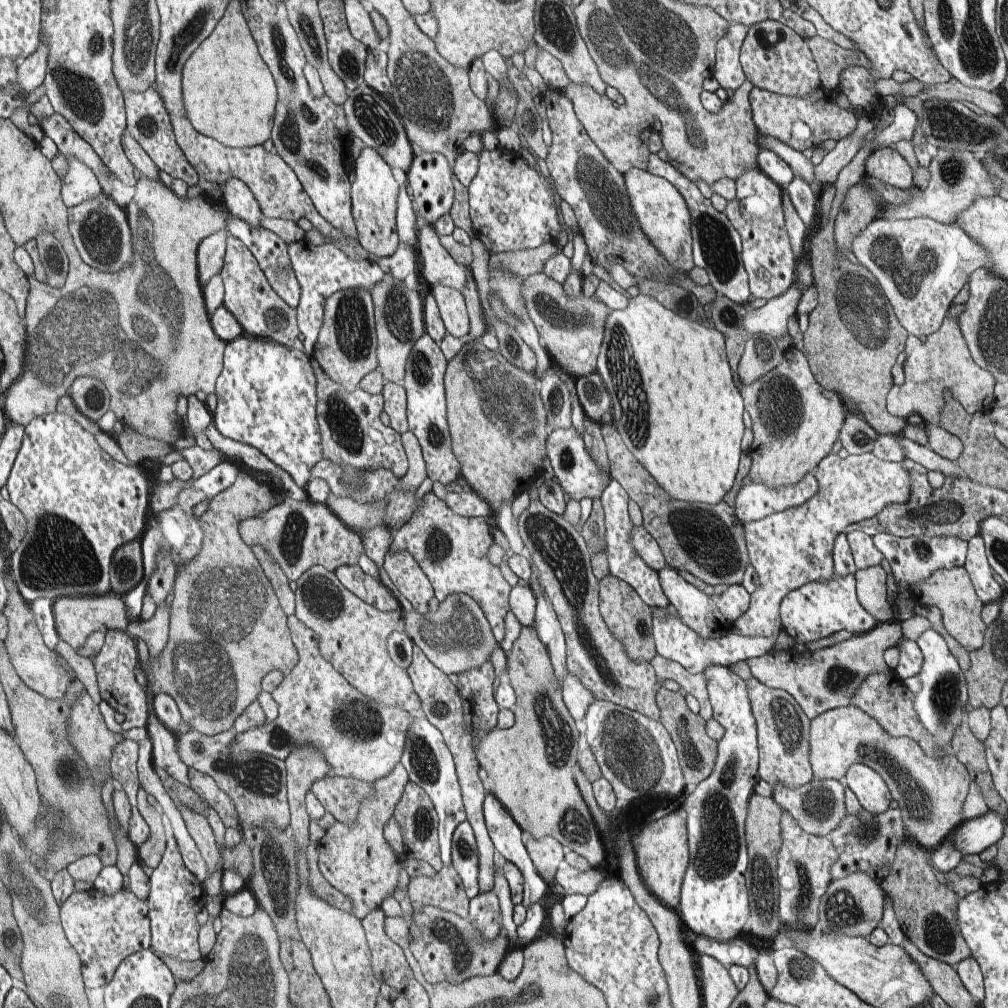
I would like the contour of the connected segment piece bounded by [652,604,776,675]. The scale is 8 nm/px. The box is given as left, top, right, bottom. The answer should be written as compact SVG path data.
M670 604L668 607L655 606L652 608L653 636L657 639L658 654L678 662L693 675L703 673L710 663L729 667L734 662L758 658L774 650L776 641L770 637L747 637L728 631L727 634L718 637L717 640L700 638L682 622L680 617L675 617L669 613L671 610Z

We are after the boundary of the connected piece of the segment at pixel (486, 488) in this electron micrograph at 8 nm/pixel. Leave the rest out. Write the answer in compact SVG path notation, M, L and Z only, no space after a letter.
M481 338L473 341L466 340L460 352L450 360L445 381L446 400L449 400L449 421L453 439L453 451L461 463L461 475L464 476L473 490L488 502L494 514L496 514L500 507L505 506L508 502L512 502L512 499L516 498L521 492L530 492L530 488L534 488L537 481L542 479L542 468L546 468L546 460L550 460L548 442L550 433L554 432L555 428L550 426L549 412L542 400L542 384L539 383L535 372L526 372L526 369L521 369L510 364L510 361L506 360L506 357L503 357L499 351L491 351L490 348L486 348Z

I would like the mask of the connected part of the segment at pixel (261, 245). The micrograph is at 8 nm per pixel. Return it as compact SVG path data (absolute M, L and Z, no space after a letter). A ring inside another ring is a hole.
M224 204L220 205L220 209L227 214L229 222L227 232L237 236L250 249L250 252L253 252L253 255L257 257L258 264L261 265L265 275L268 277L274 292L277 292L291 307L296 309L301 299L301 284L297 281L297 275L289 257L289 245L286 241L268 229L255 229L246 221L233 217L229 214Z

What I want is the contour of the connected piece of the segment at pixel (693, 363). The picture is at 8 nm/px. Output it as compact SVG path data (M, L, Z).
M639 293L636 297L628 296L628 304L622 310L610 311L606 317L605 331L603 332L603 341L600 356L597 358L596 370L602 376L606 390L612 398L612 418L614 418L614 426L620 432L624 444L628 450L643 464L643 467L658 481L658 484L675 499L688 501L693 503L708 503L715 505L721 502L728 494L729 490L736 482L737 472L740 468L742 454L742 436L744 436L744 422L742 422L742 414L744 414L745 402L742 397L730 366L728 366L728 358L726 358L725 336L716 328L704 326L698 319L689 319L682 316L681 313L667 309L655 296Z

